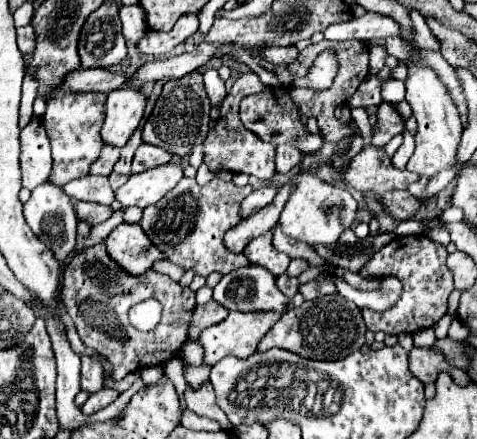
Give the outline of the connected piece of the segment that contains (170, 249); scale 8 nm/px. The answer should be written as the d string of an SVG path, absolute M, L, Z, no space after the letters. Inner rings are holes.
M183 177L175 189L171 189L159 203L143 209L143 217L139 225L145 235L153 241L153 245L169 257L171 263L181 265L183 269L193 269L195 275L207 277L217 271L221 275L247 267L249 261L245 255L235 255L225 249L223 235L231 227L235 227L239 219L239 205L251 193L251 185L237 187L235 183L227 183L221 179L213 179L207 185L197 185L195 179Z

